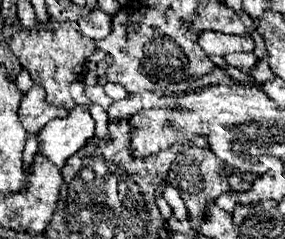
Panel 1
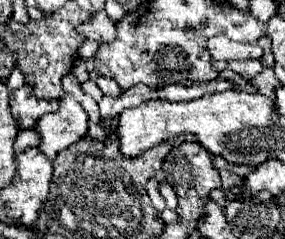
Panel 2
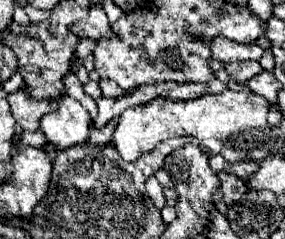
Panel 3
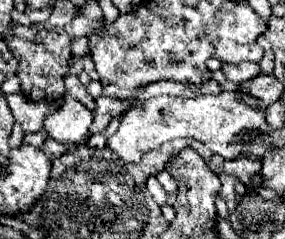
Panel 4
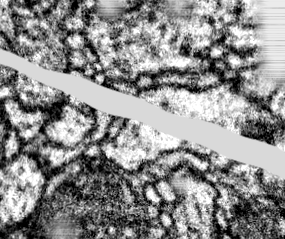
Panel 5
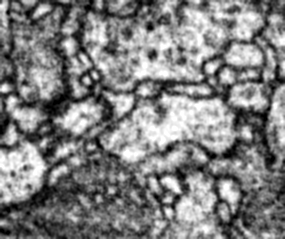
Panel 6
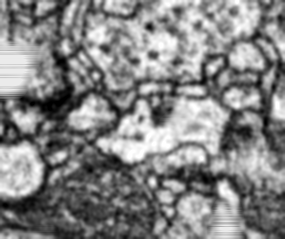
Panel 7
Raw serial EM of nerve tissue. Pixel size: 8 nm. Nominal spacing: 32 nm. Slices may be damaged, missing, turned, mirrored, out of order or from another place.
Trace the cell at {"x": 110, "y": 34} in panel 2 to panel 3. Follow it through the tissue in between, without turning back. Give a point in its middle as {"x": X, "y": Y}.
{"x": 95, "y": 26}

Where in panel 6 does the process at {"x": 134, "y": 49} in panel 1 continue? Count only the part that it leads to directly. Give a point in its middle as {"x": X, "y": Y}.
{"x": 168, "y": 41}

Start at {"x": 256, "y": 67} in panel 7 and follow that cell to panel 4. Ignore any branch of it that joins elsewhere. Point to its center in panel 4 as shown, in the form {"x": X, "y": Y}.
{"x": 227, "y": 51}

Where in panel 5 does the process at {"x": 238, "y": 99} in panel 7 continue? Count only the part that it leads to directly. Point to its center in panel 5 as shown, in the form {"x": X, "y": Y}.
{"x": 261, "y": 82}

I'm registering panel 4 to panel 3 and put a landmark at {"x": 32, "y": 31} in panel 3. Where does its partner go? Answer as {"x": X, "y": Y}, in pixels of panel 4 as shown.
{"x": 32, "y": 31}

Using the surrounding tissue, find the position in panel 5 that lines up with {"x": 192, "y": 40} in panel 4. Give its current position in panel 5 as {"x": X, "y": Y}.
{"x": 197, "y": 26}

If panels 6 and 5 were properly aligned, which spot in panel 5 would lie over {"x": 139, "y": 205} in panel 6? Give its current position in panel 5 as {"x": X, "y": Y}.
{"x": 136, "y": 213}

